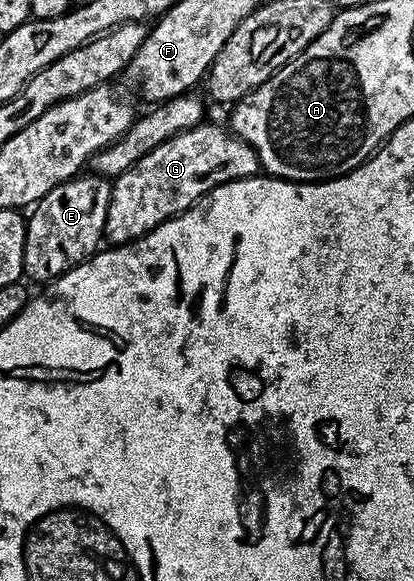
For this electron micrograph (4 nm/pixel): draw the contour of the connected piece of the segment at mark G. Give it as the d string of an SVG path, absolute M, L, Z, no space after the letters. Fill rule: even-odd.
M201 123L174 135L112 181L104 235L113 246L145 237L154 227L185 213L214 187L242 177L255 177L261 172L258 155L241 137L225 126L224 130L220 125L208 124Z

